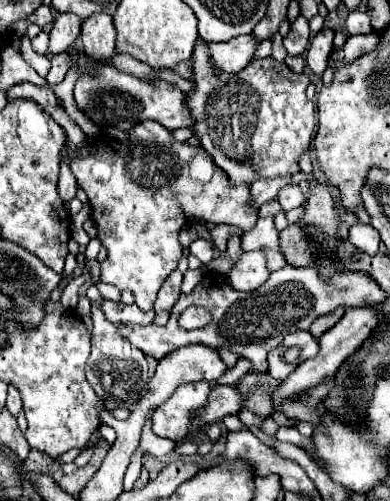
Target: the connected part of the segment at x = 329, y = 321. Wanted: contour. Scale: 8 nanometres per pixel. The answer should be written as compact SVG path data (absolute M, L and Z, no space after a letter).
M339 306L337 310L333 310L331 314L327 314L327 316L321 316L319 320L315 320L313 324L311 324L311 328L309 328L309 332L315 336L315 338L319 338L323 332L327 332L329 328L333 328L337 322L339 322L339 318L345 314L345 308L343 306Z

